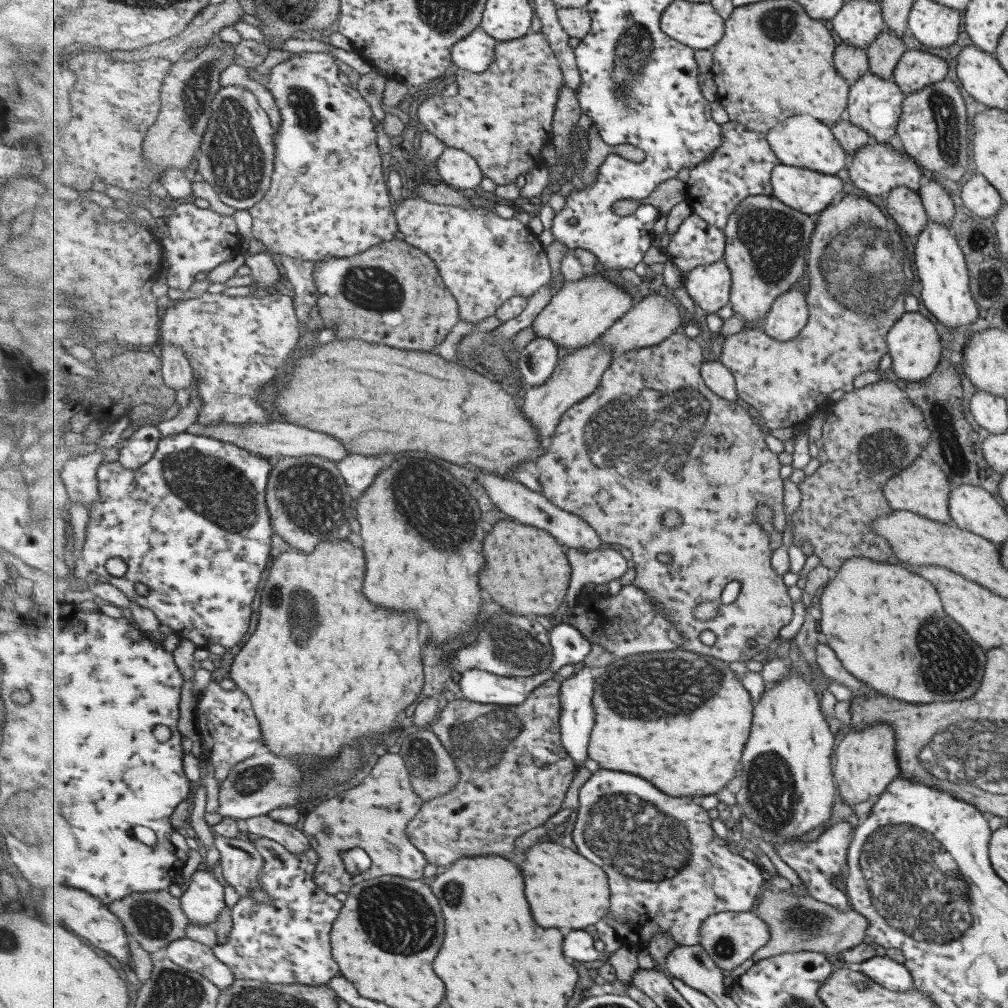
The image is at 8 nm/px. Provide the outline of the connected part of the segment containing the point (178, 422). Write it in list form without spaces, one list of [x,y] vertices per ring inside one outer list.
[[[197,378],[192,382],[189,388],[189,402],[184,409],[180,409],[172,419],[157,423],[162,438],[173,436],[173,434],[186,433],[188,428],[198,421],[201,407],[204,405],[204,400],[199,394],[199,383]]]

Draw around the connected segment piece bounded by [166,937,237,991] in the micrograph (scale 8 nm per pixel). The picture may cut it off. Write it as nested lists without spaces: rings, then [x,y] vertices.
[[[183,937],[171,941],[169,946],[166,946],[166,952],[173,963],[189,971],[198,972],[221,991],[231,988],[237,979],[231,967],[217,958],[211,945]]]

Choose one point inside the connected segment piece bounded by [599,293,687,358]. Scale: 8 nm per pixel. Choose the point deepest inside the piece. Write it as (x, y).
(653, 319)

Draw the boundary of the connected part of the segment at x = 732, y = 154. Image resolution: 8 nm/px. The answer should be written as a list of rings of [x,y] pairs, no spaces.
[[[731,120],[723,123],[722,127],[723,146],[719,146],[707,162],[694,168],[686,182],[687,201],[692,213],[720,229],[727,226],[735,210],[750,197],[774,194],[773,170],[782,164],[768,142],[768,134],[749,130]]]

